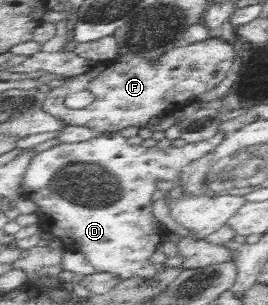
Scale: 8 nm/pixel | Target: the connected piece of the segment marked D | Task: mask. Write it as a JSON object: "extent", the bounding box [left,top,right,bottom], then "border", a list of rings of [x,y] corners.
{"extent":[22,132,225,281],"border":[[[105,132],[89,141],[79,141],[79,143],[62,143],[39,152],[29,161],[22,184],[23,196],[33,200],[38,211],[49,215],[50,236],[62,241],[62,249],[83,252],[95,271],[110,273],[120,277],[120,281],[127,281],[131,277],[152,278],[161,272],[165,265],[151,262],[151,255],[161,243],[161,236],[169,233],[162,223],[159,221],[155,223],[157,219],[153,216],[155,198],[152,197],[157,195],[157,183],[170,181],[173,184],[185,165],[201,159],[205,153],[217,147],[223,141],[223,137],[225,135],[217,133],[214,137],[196,143],[189,143],[183,147],[171,145],[166,149],[135,145],[122,137],[119,132]]]}

